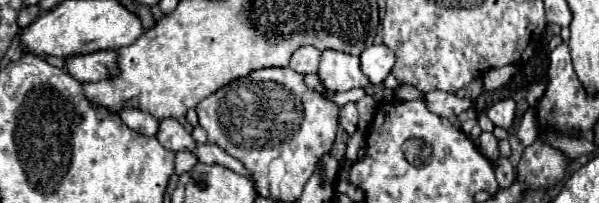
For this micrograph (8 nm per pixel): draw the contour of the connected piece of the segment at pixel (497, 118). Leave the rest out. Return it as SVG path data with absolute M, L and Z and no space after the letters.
M504 99L496 105L492 105L488 109L488 117L490 121L496 125L496 127L502 127L502 129L510 129L512 121L514 121L514 111L516 111L516 103L514 99Z

